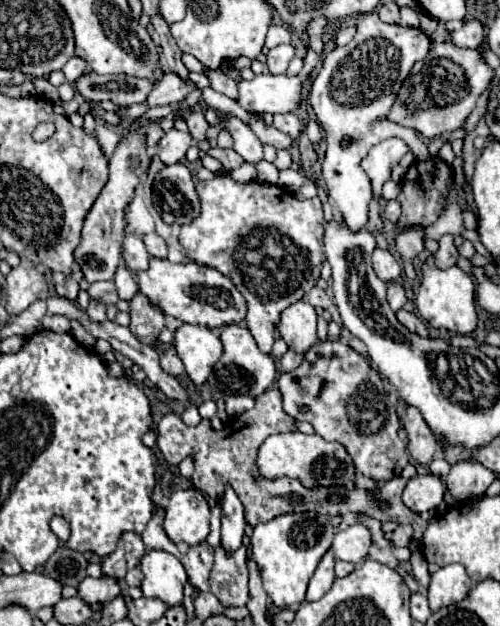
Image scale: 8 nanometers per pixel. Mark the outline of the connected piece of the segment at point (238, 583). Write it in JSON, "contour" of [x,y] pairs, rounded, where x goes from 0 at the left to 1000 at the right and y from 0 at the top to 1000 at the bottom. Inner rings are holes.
{"contour":[[[442,869],[430,872],[430,904],[422,911],[422,946],[446,968],[490,968],[498,955],[494,942],[494,898],[490,875],[454,882]]]}

